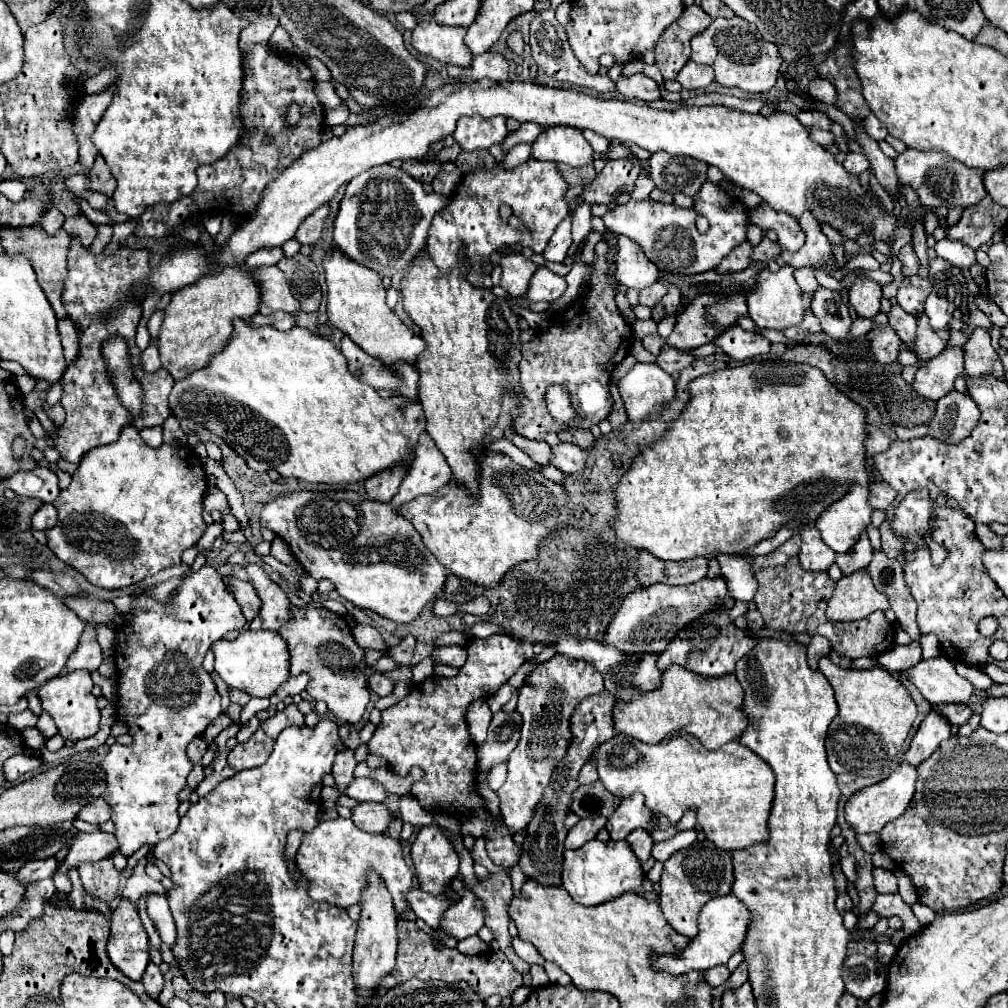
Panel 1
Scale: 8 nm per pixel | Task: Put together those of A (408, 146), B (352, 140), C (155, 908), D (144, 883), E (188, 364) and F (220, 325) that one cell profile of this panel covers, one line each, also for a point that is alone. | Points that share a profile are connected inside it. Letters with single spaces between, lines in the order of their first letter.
A B
C
D
E F

